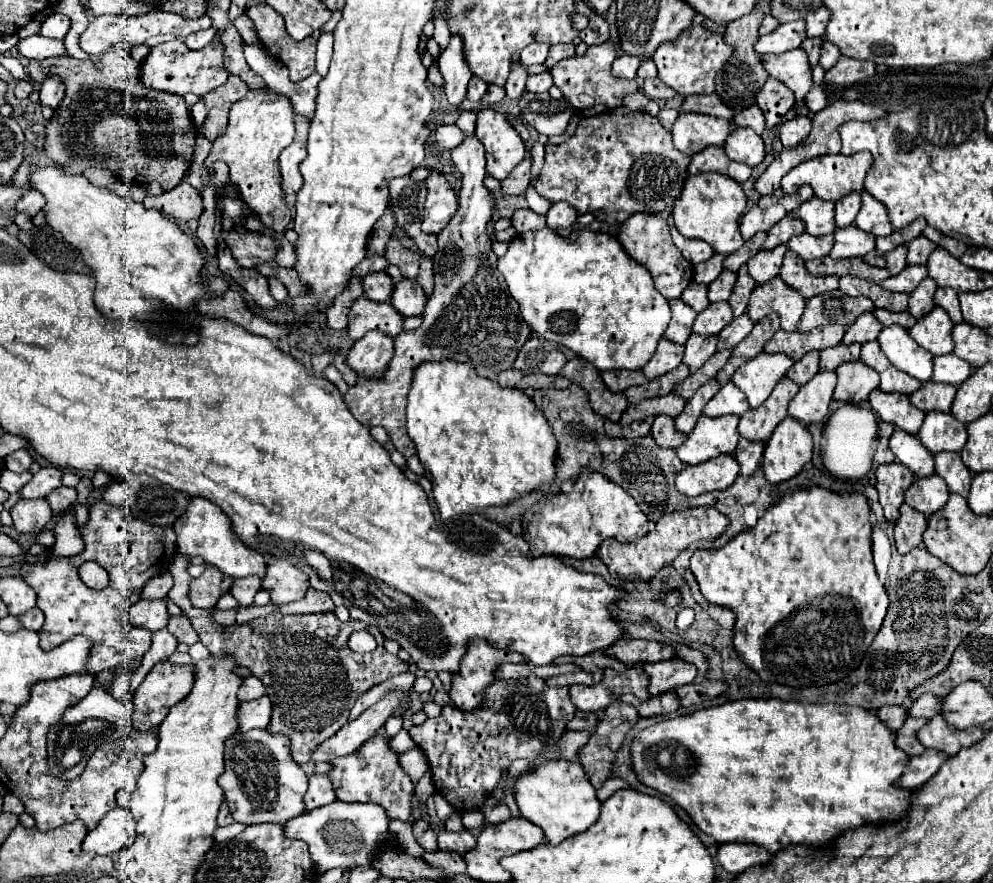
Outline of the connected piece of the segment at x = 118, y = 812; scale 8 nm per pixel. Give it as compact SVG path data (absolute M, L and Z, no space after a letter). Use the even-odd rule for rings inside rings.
M123 807L111 809L99 825L87 833L83 839L83 851L91 851L97 855L115 855L123 847L135 843L137 831L131 813Z

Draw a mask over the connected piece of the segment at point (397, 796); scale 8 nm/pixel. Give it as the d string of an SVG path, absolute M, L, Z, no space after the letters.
M375 735L367 743L363 743L363 747L359 751L335 759L333 765L335 765L335 769L329 773L329 779L335 787L339 801L379 803L387 811L389 819L401 819L401 821L409 819L413 783L411 783L409 775L401 769L397 755L389 749L387 739Z

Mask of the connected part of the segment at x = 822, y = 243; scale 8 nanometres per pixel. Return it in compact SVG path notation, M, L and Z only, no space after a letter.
M803 233L803 235L795 237L795 239L791 239L791 243L787 243L787 247L791 251L795 251L797 255L801 255L805 261L809 261L809 259L817 259L817 257L829 255L831 243L833 243L831 235L823 235L823 237L815 239L815 237Z

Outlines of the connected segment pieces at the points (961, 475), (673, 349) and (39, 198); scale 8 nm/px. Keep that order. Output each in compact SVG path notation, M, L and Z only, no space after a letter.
M945 451L945 453L935 455L935 473L947 481L947 485L953 493L957 493L961 497L969 495L973 475L971 475L971 471L967 471L959 453Z
M661 337L661 339L659 339L659 345L657 345L657 351L655 351L655 355L649 359L649 363L643 367L643 373L645 373L649 379L655 379L655 377L665 375L667 371L675 369L675 367L681 363L683 351L685 351L683 345L671 343L671 341L667 341L665 337Z
M29 189L27 193L23 193L23 197L21 197L19 203L15 205L15 209L17 209L19 213L27 213L29 217L33 217L35 213L39 213L39 211L43 209L43 205L45 205L45 197L43 197L39 191Z

